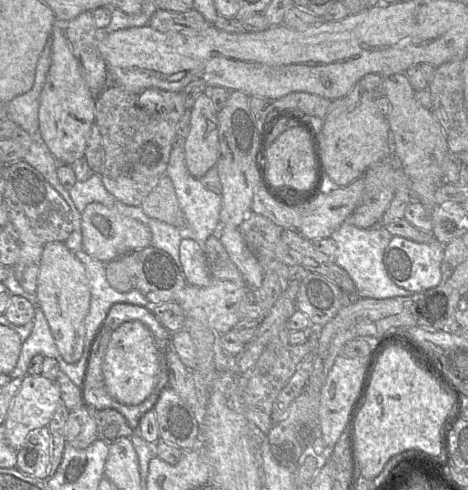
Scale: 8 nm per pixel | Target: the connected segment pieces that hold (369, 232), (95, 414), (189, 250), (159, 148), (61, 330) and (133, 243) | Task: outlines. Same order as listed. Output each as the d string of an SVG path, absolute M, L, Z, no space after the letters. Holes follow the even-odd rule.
M348 222L342 224L331 238L336 242L335 263L343 268L355 285L355 293L359 298L386 299L409 296L413 293L396 285L387 275L383 264L383 254L393 235L383 226L377 225L364 229Z
M87 407L96 424L97 439L105 443L113 443L121 437L132 437L133 430L123 415L114 409L94 409Z
M183 238L179 246L179 262L187 284L197 287L210 285L213 278L201 243L192 238Z
M112 84L95 96L94 124L100 131L105 153L102 183L118 201L140 206L160 178L166 175L176 127L185 111L183 94L159 89L146 89L134 94ZM141 105L147 109L141 108Z
M61 241L45 244L35 292L36 306L44 313L55 344L67 363L80 360L84 351L85 320L90 308L90 287L83 263Z
M98 202L88 204L81 212L81 231L86 252L103 263L117 259L130 251L149 247L152 238L147 225Z

